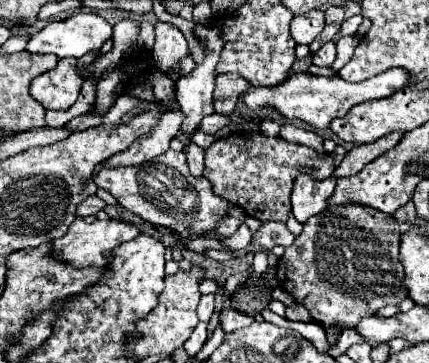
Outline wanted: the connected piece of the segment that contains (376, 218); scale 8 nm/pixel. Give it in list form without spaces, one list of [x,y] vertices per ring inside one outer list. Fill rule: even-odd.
[[[331,205],[323,213],[311,217],[303,225],[303,233],[295,243],[285,247],[285,253],[277,263],[277,279],[297,303],[309,309],[323,329],[329,329],[333,321],[339,321],[345,327],[357,325],[363,317],[375,315],[377,309],[399,305],[407,297],[403,265],[399,261],[399,225],[391,215],[379,213],[379,209],[371,209],[367,205]]]

